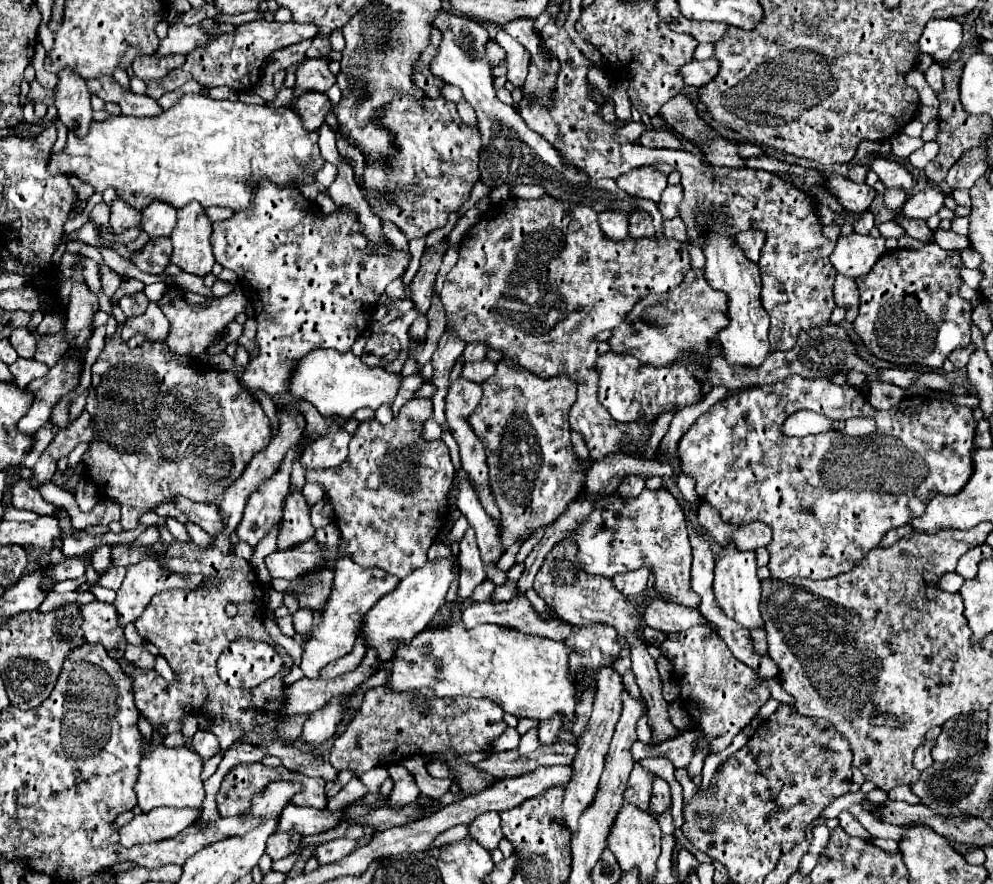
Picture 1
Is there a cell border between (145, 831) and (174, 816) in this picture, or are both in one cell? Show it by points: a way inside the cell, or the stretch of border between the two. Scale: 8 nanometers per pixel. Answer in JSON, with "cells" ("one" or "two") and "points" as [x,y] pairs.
{"cells":"one","points":[[150,830],[170,830]]}

